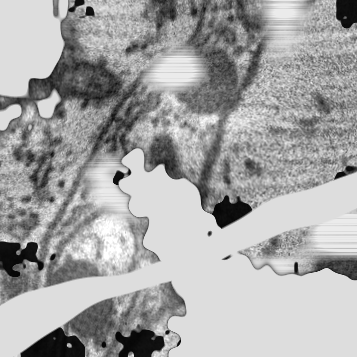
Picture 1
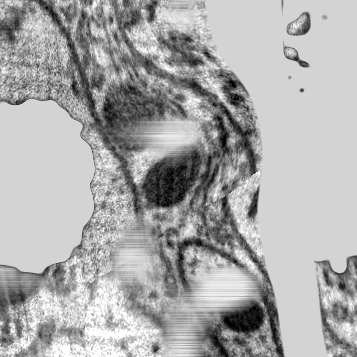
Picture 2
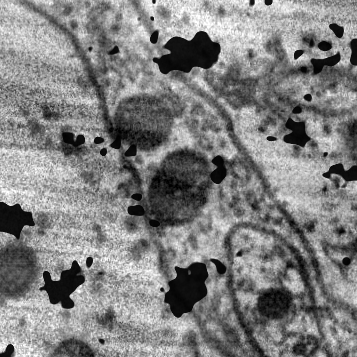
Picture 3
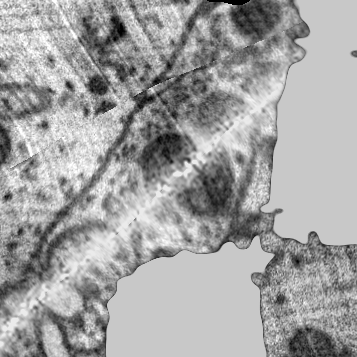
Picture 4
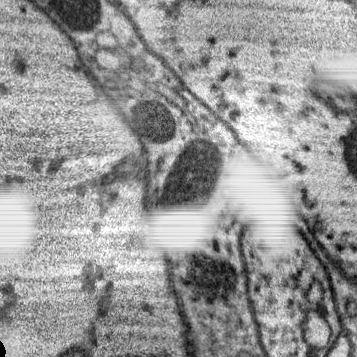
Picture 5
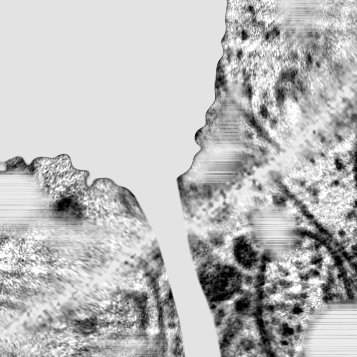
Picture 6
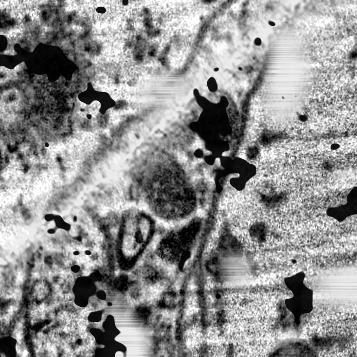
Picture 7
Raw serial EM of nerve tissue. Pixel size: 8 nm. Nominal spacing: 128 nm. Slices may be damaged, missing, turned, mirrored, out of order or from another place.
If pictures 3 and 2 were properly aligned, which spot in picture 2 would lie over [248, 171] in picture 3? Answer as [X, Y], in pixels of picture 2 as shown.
[242, 155]

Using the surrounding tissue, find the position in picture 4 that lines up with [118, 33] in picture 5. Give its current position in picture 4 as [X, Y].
[204, 37]

